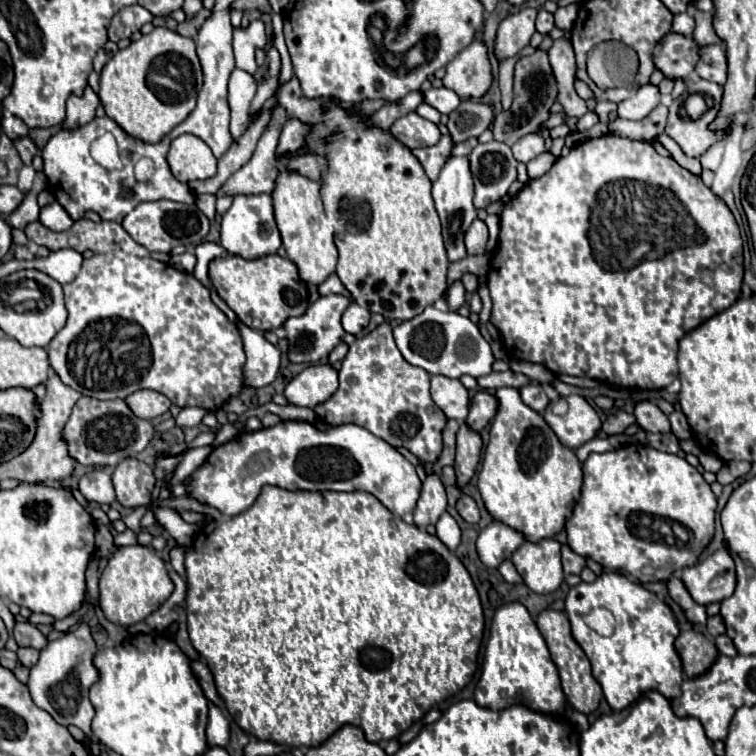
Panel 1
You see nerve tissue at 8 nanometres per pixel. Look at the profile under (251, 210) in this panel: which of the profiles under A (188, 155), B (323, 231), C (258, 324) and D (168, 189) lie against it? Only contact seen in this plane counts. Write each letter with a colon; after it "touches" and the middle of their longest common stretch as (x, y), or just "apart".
A: apart
B: touches (275, 220)
C: touches (253, 258)
D: apart

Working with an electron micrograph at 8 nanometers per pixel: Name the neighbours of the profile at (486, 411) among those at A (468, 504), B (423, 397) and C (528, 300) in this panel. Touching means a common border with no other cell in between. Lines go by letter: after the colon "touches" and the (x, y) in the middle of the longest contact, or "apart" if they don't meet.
A: apart
B: apart
C: apart

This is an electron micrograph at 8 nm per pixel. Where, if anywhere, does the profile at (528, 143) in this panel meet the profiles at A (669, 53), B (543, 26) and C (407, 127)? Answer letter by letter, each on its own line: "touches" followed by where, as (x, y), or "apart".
A: apart
B: apart
C: apart

